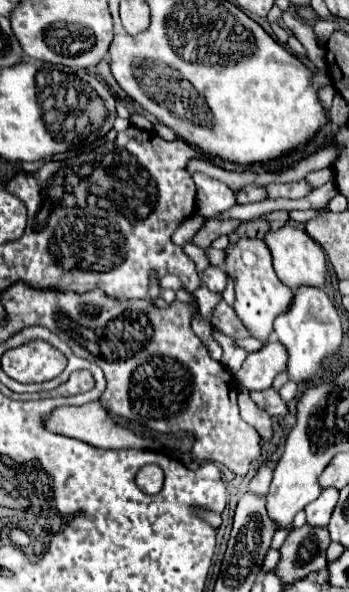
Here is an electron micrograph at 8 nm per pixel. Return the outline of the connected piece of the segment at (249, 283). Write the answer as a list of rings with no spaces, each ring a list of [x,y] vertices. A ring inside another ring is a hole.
[[[239,238],[225,250],[225,272],[235,282],[235,312],[241,322],[249,328],[251,336],[265,342],[273,330],[273,320],[289,308],[293,290],[285,286],[271,264],[271,252],[259,238]]]

